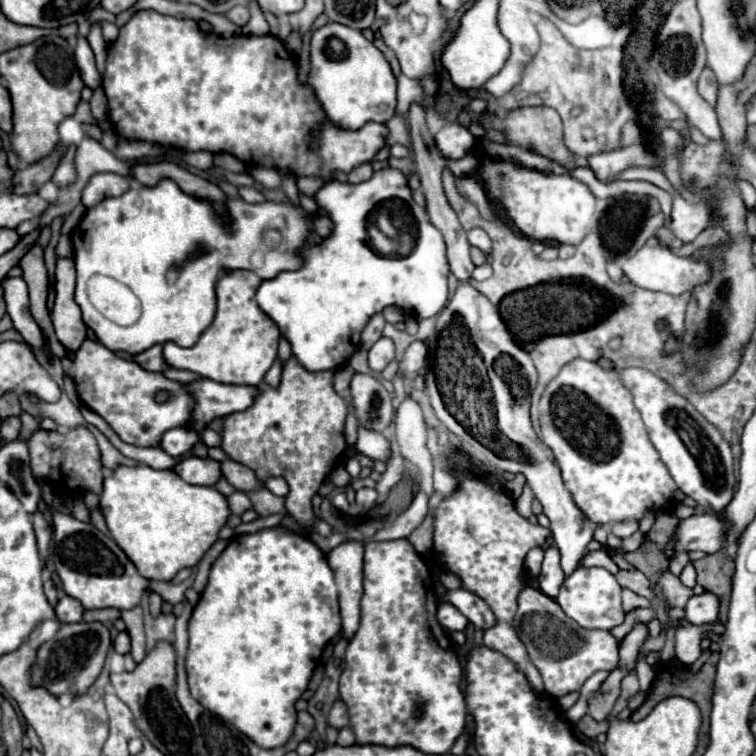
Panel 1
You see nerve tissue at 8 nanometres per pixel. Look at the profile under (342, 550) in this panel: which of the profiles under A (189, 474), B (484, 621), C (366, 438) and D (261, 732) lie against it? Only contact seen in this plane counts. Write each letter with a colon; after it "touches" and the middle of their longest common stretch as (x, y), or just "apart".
A: apart
B: apart
C: apart
D: touches (337, 592)

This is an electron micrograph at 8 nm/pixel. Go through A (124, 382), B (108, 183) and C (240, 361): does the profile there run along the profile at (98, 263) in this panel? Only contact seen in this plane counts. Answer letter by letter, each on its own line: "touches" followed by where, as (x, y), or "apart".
A: touches (105, 345)
B: touches (111, 197)
C: touches (215, 305)

